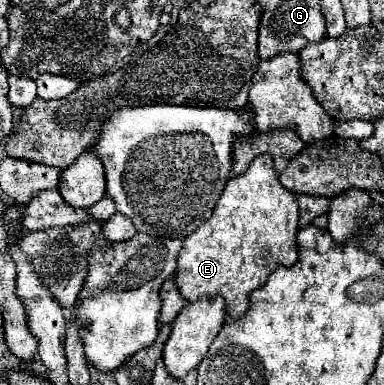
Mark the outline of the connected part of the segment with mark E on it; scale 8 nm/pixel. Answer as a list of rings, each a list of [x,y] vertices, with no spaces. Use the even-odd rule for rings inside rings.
[[[270,154],[258,156],[252,160],[248,170],[236,178],[230,178],[222,196],[214,206],[214,214],[206,220],[198,230],[194,230],[182,242],[182,250],[178,254],[178,270],[176,270],[176,286],[188,302],[198,300],[206,294],[220,294],[226,300],[226,312],[232,318],[242,316],[250,308],[250,294],[266,284],[270,274],[280,266],[292,266],[298,260],[298,202],[288,188],[284,188],[274,170],[274,162]]]

